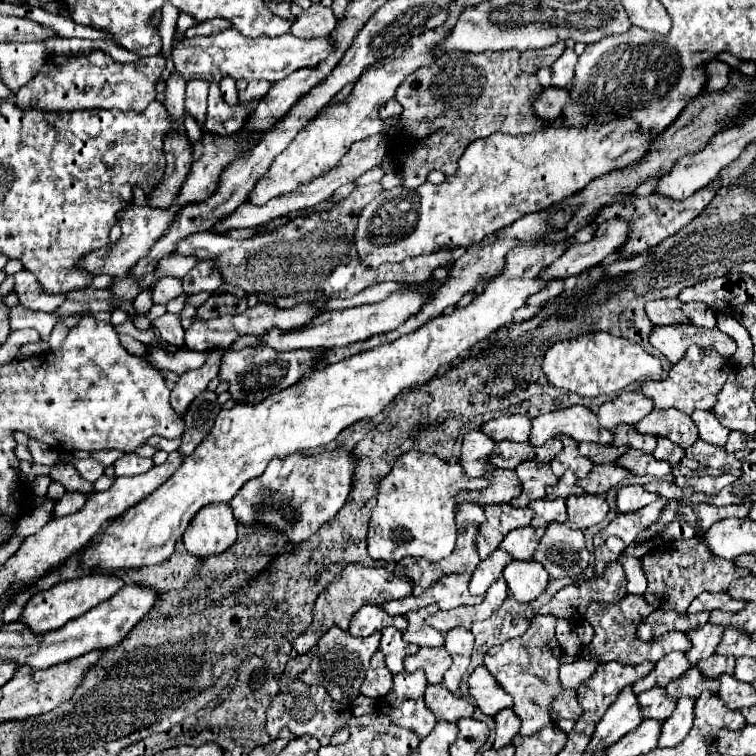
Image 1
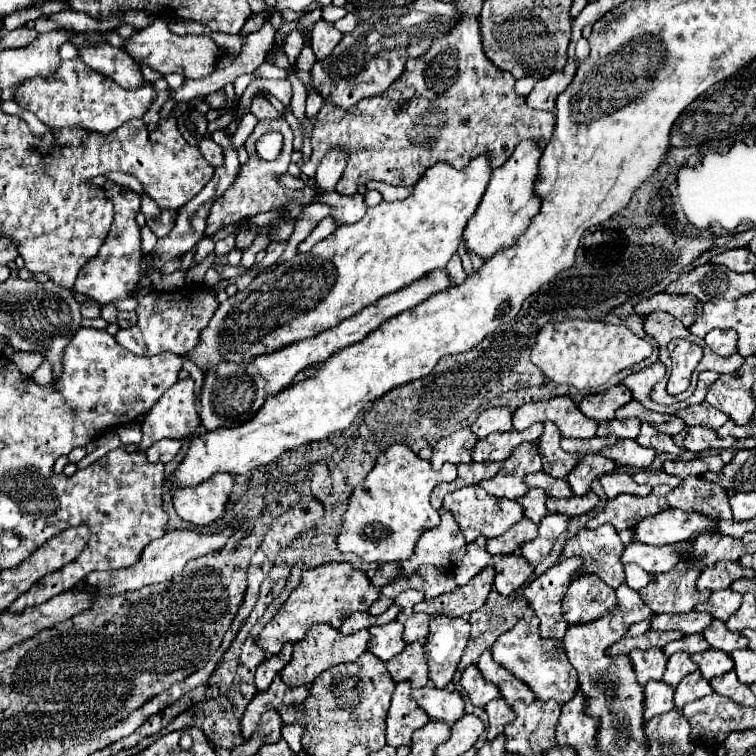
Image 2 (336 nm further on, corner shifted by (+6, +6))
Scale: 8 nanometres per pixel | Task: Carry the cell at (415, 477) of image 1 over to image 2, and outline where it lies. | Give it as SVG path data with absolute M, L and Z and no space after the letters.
M390 445L384 453L380 453L376 457L376 465L366 475L366 479L354 487L354 493L350 497L348 509L346 509L344 517L342 517L342 529L340 529L338 537L336 537L338 549L346 551L346 553L348 551L356 553L364 561L378 561L378 563L410 559L414 555L414 545L416 545L418 537L426 529L432 529L432 527L436 527L440 523L438 511L430 505L432 489L442 481L452 481L454 477L456 477L456 465L444 463L440 471L434 471L430 461L420 459L416 453L410 451L410 447L406 447L406 445Z

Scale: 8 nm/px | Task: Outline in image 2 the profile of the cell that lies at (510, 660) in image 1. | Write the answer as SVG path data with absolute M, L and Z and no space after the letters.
M484 651L484 653L482 653L482 657L480 657L480 661L478 661L478 669L480 669L480 673L484 675L484 679L492 681L492 683L500 689L500 693L502 693L502 697L506 699L508 705L512 705L514 701L532 703L532 701L536 699L534 693L526 687L524 681L520 681L518 677L514 677L514 673L510 673L510 669L498 665L498 663L492 659L490 651Z

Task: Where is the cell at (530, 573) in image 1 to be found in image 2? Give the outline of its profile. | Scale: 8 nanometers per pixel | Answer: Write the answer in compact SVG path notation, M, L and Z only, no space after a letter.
M494 555L494 587L502 595L514 593L534 573L534 567L520 555Z

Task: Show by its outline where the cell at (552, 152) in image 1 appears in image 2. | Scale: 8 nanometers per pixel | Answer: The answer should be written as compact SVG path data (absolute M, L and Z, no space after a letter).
M480 155L462 171L456 171L448 163L438 163L426 171L416 183L414 193L404 201L386 203L366 211L362 221L354 225L342 225L308 253L298 253L294 259L280 265L276 271L258 275L244 291L228 297L212 315L208 327L200 333L198 345L190 351L190 361L202 371L210 373L220 363L248 365L258 355L274 353L294 341L314 337L326 329L336 327L340 321L356 315L360 309L376 303L380 297L390 295L412 281L418 281L426 273L446 267L450 257L456 253L462 239L462 229L474 215L484 189L490 181L492 169L488 167L488 155Z

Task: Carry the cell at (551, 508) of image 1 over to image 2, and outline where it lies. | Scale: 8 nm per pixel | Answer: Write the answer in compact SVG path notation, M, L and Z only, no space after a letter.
M528 489L528 493L518 499L518 503L524 507L524 515L538 525L548 515L546 499L548 495L542 489Z

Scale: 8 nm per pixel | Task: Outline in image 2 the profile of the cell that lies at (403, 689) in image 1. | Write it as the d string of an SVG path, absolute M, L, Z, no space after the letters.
M400 681L396 685L396 691L392 695L392 705L386 719L386 743L392 747L410 745L412 733L426 725L430 717L424 713L424 709L418 707L418 703L410 695L408 681Z

